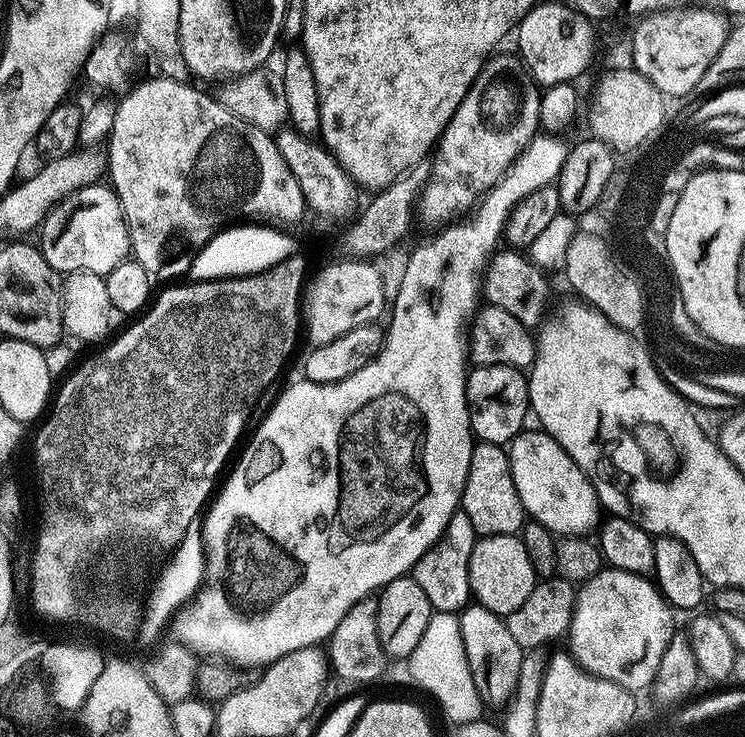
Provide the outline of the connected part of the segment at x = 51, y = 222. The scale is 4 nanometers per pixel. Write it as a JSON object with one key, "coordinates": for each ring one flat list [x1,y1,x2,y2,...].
{"coordinates":[[107,183,91,184,70,194,50,209,38,229,38,247,55,272,93,272,107,276,114,266,129,259,132,243,120,199]]}

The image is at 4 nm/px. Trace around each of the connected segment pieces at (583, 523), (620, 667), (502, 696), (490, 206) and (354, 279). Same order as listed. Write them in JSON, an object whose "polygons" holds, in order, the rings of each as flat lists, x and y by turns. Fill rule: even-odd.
{"polygons":[[[525,430,507,445,514,490,518,490,525,513,557,537,587,537,595,533,602,520,602,509,592,480,580,469,578,462,558,446,553,436,543,430,535,431]],[[604,566,598,574,594,574,594,578,579,585,572,621,566,633,566,648,572,659,589,675,614,682,636,694,639,693,639,688,647,689,658,674,658,662,662,662,662,654,666,654,666,646,670,646,674,635,672,615,672,605,665,600,649,577]],[[469,603,468,607,459,613,459,618,466,646,466,662,472,671,474,686,478,686,478,694,489,709,503,709,515,697,525,649,520,648,514,638,510,638,505,617,486,610,478,603]],[[538,134,538,135,536,135,536,137,535,137,535,138,534,138,534,139,533,139,533,140,532,140,532,141,531,141,531,142,529,142,529,144,528,144,528,145,527,145,527,146,526,146,526,147,524,147,524,149,523,149,523,150,522,150,522,154,521,154,521,155,520,155,520,157,519,157,519,158,517,158,517,159,516,159,516,161,514,161,514,162,513,162,513,163,512,163,512,165,511,165,511,166,509,166,509,167,508,167,508,169,507,169,507,170,506,170,506,174,505,174,505,175,504,175,504,177,503,177,503,178,501,178,501,180,499,180,499,182,498,182,498,183,496,183,496,185,494,185,494,187,492,187,492,188,491,188,491,190,489,190,489,191,488,191,488,192,487,192,487,194,486,194,486,195,484,195,484,197,483,197,483,198,482,198,482,199,481,199,481,200,480,200,480,201,479,201,479,203,477,203,477,205,476,205,476,207,475,207,475,209,474,209,474,211,473,211,473,212,472,212,472,213,471,213,471,215,469,215,469,216,468,216,468,217,467,217,467,218,464,218,464,219,461,219,461,220,460,220,460,221,459,221,459,222,454,222,454,223,452,223,452,224,450,224,450,225,449,225,449,226,448,226,448,227,447,227,447,228,444,228,444,229,441,229,441,230,440,230,440,231,439,231,439,232,438,232,438,233,437,233,437,234,436,234,436,235,438,235,438,236,437,236,437,237,436,237,436,238,435,238,435,239,434,239,434,240,430,240,430,241,428,241,428,242,427,242,427,243,426,243,426,244,422,244,422,245,420,245,420,246,419,246,419,247,418,247,418,248,416,248,416,249,414,249,414,250,413,250,413,252,412,252,412,253,410,253,410,254,409,254,409,256,408,256,408,261,406,261,406,262,405,262,405,264,404,264,404,273,402,273,402,274,401,274,401,276,400,276,400,285,398,285,398,286,397,286,397,288,396,288,396,301,394,301,394,302,393,302,393,304,392,304,392,301,391,301,391,304,390,304,390,316,391,316,391,312,392,312,392,321,390,321,390,322,389,322,389,324,386,324,386,335,385,335,385,338,384,338,384,344,383,344,383,346,381,346,381,347,380,347,380,353,379,353,379,354,377,354,377,356,375,356,375,358,373,358,373,359,372,359,372,361,370,361,370,362,369,362,369,363,368,363,368,364,367,364,367,365,366,365,366,366,362,366,362,370,354,370,354,374,350,374,350,375,349,375,349,376,347,376,347,377,346,377,346,378,342,378,342,379,341,379,341,380,339,380,339,381,338,381,338,382,334,382,334,383,333,383,333,384,315,384,315,383,314,383,314,382,310,382,310,381,309,381,309,380,306,380,306,379,303,379,303,378,297,378,297,380,296,380,296,381,294,381,294,382,293,382,293,384,292,384,292,385,290,385,290,386,289,386,289,388,288,388,288,389,286,389,286,390,285,390,285,392,284,392,284,393,282,393,282,394,281,394,281,396,280,396,280,397,278,397,278,398,277,398,277,400,276,400,276,401,274,401,274,402,273,402,273,404,272,404,272,409,270,409,270,410,269,410,269,412,268,412,268,413,266,413,266,414,265,414,265,416,264,416,264,421,262,421,262,422,261,422,261,424,260,424,260,425,258,425,258,426,257,426,257,428,256,428,256,433,254,433,254,434,253,434,253,436,252,436,252,441,250,441,250,442,249,442,249,444,248,444,248,445,246,445,246,444,247,444,247,443,245,443,245,444,244,444,244,445,243,445,243,448,244,448,244,447,245,447,245,448,244,448,244,453,242,453,242,452,243,452,243,448,242,448,242,451,241,451,241,452,240,452,240,453,239,453,239,456,240,456,240,455,241,455,241,456,240,456,240,461,238,461,238,460,239,460,239,456,238,456,238,459,237,459,237,460,236,460,236,461,235,461,235,464,236,464,236,463,237,463,237,464,236,464,236,469,234,469,234,470,233,470,233,472,232,472,232,473,230,473,230,472,231,472,231,471,229,471,229,472,228,472,228,473,227,473,227,476,228,476,228,475,229,475,229,476,228,476,228,481,226,481,226,480,227,480,227,476,226,476,226,479,225,479,225,480,224,480,224,481,223,481,223,484,224,484,224,483,225,483,225,484,224,484,224,489,222,489,222,488,223,488,223,484,222,484,222,487,221,487,221,488,220,488,220,489,219,489,219,491,217,491,217,492,216,492,216,493,215,493,215,496,214,496,214,499,213,499,213,500,212,500,212,501,211,501,211,504,210,504,210,507,209,507,209,508,208,508,208,509,207,509,207,512,206,512,206,515,205,515,205,516,204,516,204,517,203,517,203,520,202,520,202,525,203,525,203,538,204,538,204,559,205,559,205,561,206,561,206,583,205,583,205,584,204,584,204,585,203,585,203,587,201,587,201,588,200,588,200,589,199,589,199,591,198,591,198,592,196,592,196,594,195,594,195,595,194,595,194,596,193,596,193,597,192,597,192,599,191,599,191,600,189,600,189,601,188,601,188,602,187,602,187,603,186,603,186,604,184,604,184,606,183,606,183,607,182,607,182,608,180,608,180,610,179,610,179,611,177,611,177,612,176,612,176,613,175,613,175,616,174,616,174,619,173,619,173,620,172,620,172,621,171,621,171,624,170,624,170,628,173,628,173,630,174,630,174,631,176,631,176,636,175,636,175,639,176,639,176,640,177,640,177,641,179,641,179,643,181,643,181,644,183,644,183,645,184,645,184,646,185,646,185,647,187,647,187,648,188,648,188,649,189,649,189,651,191,651,191,652,193,652,193,653,195,653,195,655,196,655,196,656,197,656,197,657,200,657,200,658,203,658,203,656,208,656,208,657,204,657,204,658,219,658,219,659,220,659,220,660,221,660,221,661,223,661,223,663,224,663,224,664,225,664,225,665,228,665,228,666,235,666,235,667,237,667,237,668,239,668,239,669,241,669,241,670,260,670,260,669,263,669,263,668,264,668,264,667,265,667,265,666,267,666,267,665,270,665,270,664,272,664,272,663,274,663,274,661,275,661,275,660,277,660,277,659,278,659,278,658,282,658,282,657,283,657,283,656,285,656,285,655,286,655,286,654,290,654,290,653,291,653,291,652,293,652,293,651,294,651,294,650,302,650,302,649,303,649,303,648,314,648,314,647,317,647,317,646,320,646,320,645,323,645,323,644,324,644,324,643,325,643,325,641,327,641,327,640,328,640,328,639,329,639,329,638,331,638,331,637,332,637,332,635,333,635,333,634,334,634,334,630,335,630,335,629,336,629,336,627,337,627,337,626,338,626,338,622,342,622,342,618,346,618,346,610,350,610,350,606,354,606,354,605,355,605,355,604,357,604,357,602,359,602,359,600,366,600,366,599,369,599,369,597,371,597,371,596,372,596,372,595,373,595,373,594,376,594,376,593,379,593,379,591,380,591,380,589,381,589,381,588,384,588,384,587,385,587,385,586,387,586,387,585,388,585,388,584,389,584,389,583,390,583,390,582,394,582,394,578,398,578,398,577,399,577,399,576,406,576,406,575,409,575,409,573,411,573,411,571,412,571,412,567,413,567,413,566,414,566,414,565,415,565,415,564,416,564,416,563,417,563,417,562,418,562,418,558,422,558,422,554,426,554,426,550,430,550,430,546,434,546,434,542,438,542,438,538,439,538,439,537,440,537,440,535,442,535,442,534,443,534,443,533,444,533,444,531,445,531,445,530,446,530,446,526,447,526,447,525,448,525,448,523,449,523,449,522,450,522,450,518,451,518,451,517,452,517,452,515,454,515,454,513,456,513,456,512,457,512,457,511,458,511,458,509,459,509,459,508,460,508,460,499,461,499,461,498,462,498,462,494,463,494,463,493,464,493,464,487,465,487,465,486,466,486,466,474,470,474,470,454,471,454,471,453,472,453,472,445,473,445,473,443,474,443,474,437,473,437,473,434,472,434,472,427,471,427,471,426,470,426,470,414,469,414,469,413,468,413,468,403,467,403,467,402,466,402,466,386,465,386,465,385,464,385,464,382,465,382,465,379,466,379,466,367,465,367,465,368,464,368,464,360,465,360,465,364,466,364,466,340,465,340,465,337,464,337,464,336,463,336,463,335,462,335,462,328,461,328,461,332,460,332,460,323,462,323,462,322,463,322,463,320,464,320,464,319,465,319,465,320,464,320,464,323,465,323,465,321,467,321,467,320,468,320,468,319,469,319,469,316,470,316,470,315,471,315,471,314,472,314,472,313,475,313,475,312,476,312,476,311,477,311,477,308,478,308,478,303,477,303,477,304,476,304,476,296,477,296,477,300,478,300,478,275,479,275,479,272,480,272,480,271,481,271,481,268,482,268,482,265,483,265,483,264,484,264,484,263,487,263,487,261,488,261,488,258,489,258,489,256,491,256,491,255,492,255,492,253,493,253,493,252,495,252,495,251,497,251,497,248,498,248,498,245,499,245,499,244,500,244,500,243,501,243,501,240,502,240,502,235,503,235,503,227,504,227,504,225,505,225,505,223,506,223,506,221,507,221,507,219,508,219,508,216,509,216,509,215,510,215,510,213,511,213,511,211,512,211,512,209,513,209,513,207,514,207,514,205,515,205,515,204,517,204,517,203,519,203,519,202,520,202,520,201,521,201,521,200,522,200,522,199,523,199,523,198,525,198,525,197,526,197,526,196,528,196,528,195,532,195,532,194,533,194,533,192,535,192,535,191,536,191,536,190,538,190,538,189,539,189,539,188,542,188,542,187,546,187,546,186,548,186,548,185,551,185,551,184,552,184,552,183,553,183,553,181,555,181,555,179,556,179,556,177,557,177,557,176,559,176,559,174,560,174,560,167,561,167,561,166,562,166,562,165,563,165,563,164,564,164,564,159,565,159,565,158,566,158,566,154,567,154,567,153,568,153,568,149,569,149,569,145,568,145,568,144,567,144,567,143,565,143,565,144,562,144,562,143,561,143,561,142,560,142,560,141,559,141,559,140,561,140,561,139,560,139,560,138,559,138,559,137,556,137,556,136,549,136,549,135,546,135,546,134]],[[350,259,350,260,338,260,335,262,328,262,326,263,324,269,321,270,320,273,317,274,316,277,313,275,311,279,307,281,306,284,306,291,303,293,302,296,302,328,303,331,306,333,308,332,308,340,309,345,315,346,317,344,325,344,326,342,334,342,334,338,342,338,342,334,346,334,350,330,354,330,358,326,366,326,367,324,375,324,381,318,380,315,385,315,386,312,386,300,384,304,384,286,380,282,380,274,379,272,370,264,367,259]]]}

